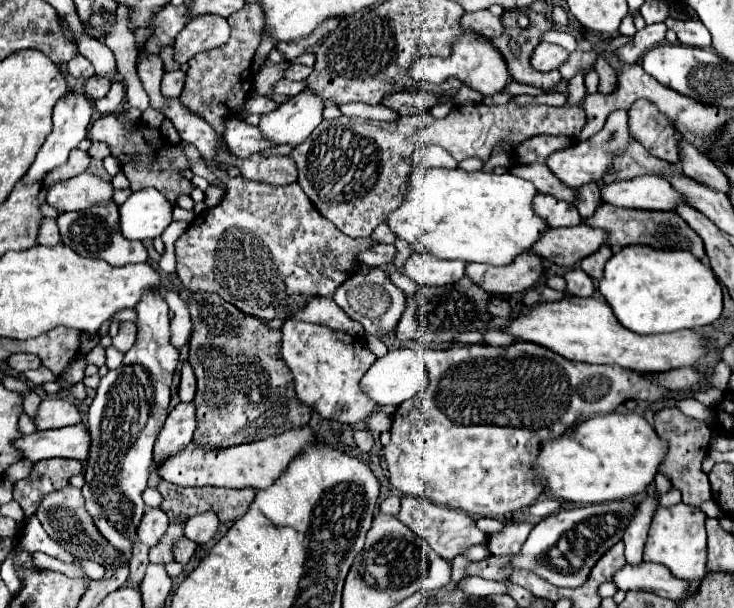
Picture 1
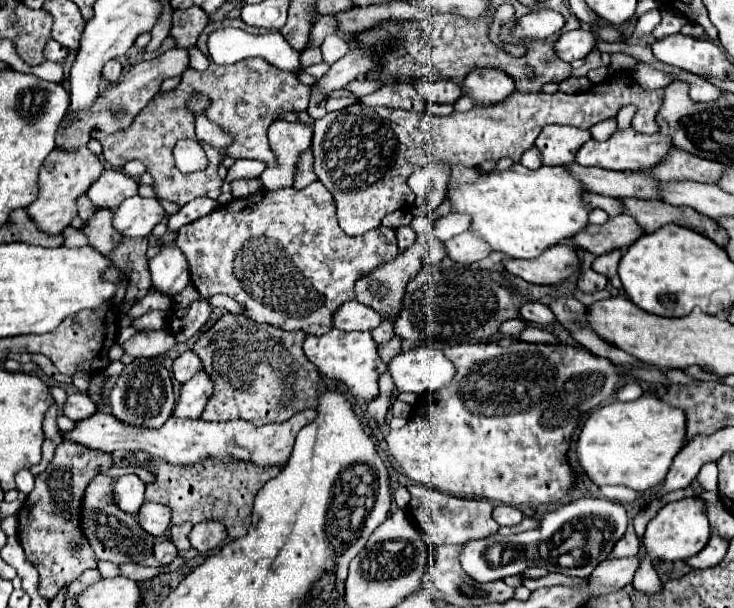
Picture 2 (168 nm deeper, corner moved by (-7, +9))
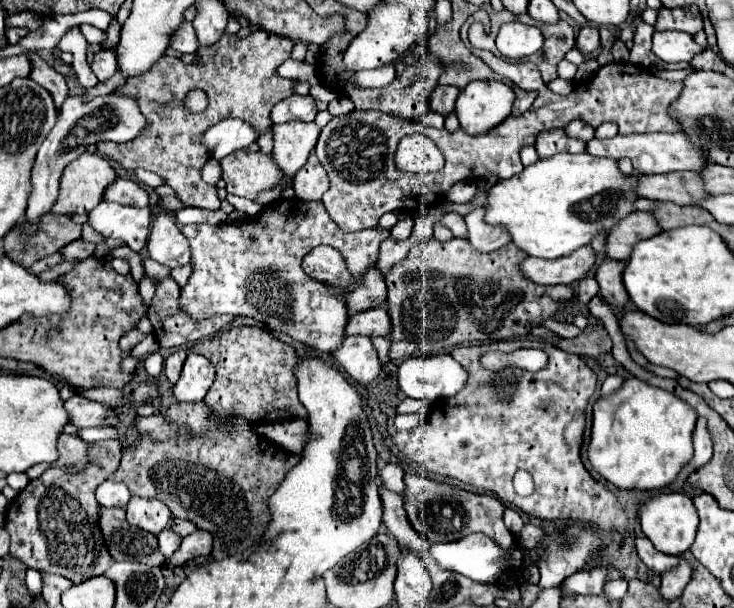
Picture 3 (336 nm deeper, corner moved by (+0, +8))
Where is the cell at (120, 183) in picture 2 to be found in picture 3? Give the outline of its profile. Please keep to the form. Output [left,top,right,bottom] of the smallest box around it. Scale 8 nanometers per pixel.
[103,178,147,206]

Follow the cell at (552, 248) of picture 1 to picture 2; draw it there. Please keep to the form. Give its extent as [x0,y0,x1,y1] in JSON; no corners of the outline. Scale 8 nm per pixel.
[572,215,644,255]

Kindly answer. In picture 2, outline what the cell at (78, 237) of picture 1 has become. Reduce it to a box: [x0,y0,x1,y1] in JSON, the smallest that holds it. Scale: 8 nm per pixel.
[82,215,120,255]

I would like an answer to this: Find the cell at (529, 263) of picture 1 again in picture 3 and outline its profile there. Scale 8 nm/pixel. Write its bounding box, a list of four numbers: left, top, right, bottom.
[521,246,595,284]

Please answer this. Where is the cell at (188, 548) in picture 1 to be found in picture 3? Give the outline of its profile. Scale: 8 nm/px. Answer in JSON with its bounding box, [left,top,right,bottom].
[171,518,197,538]

